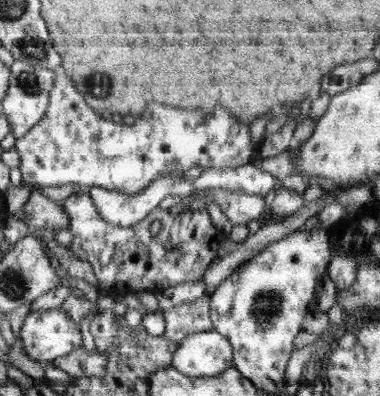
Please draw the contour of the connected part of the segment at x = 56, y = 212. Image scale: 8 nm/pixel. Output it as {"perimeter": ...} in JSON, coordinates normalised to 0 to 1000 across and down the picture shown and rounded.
{"perimeter":[[[87,477],[74,508],[58,520],[58,558],[76,576],[163,581],[187,571],[184,548],[155,513]]]}

